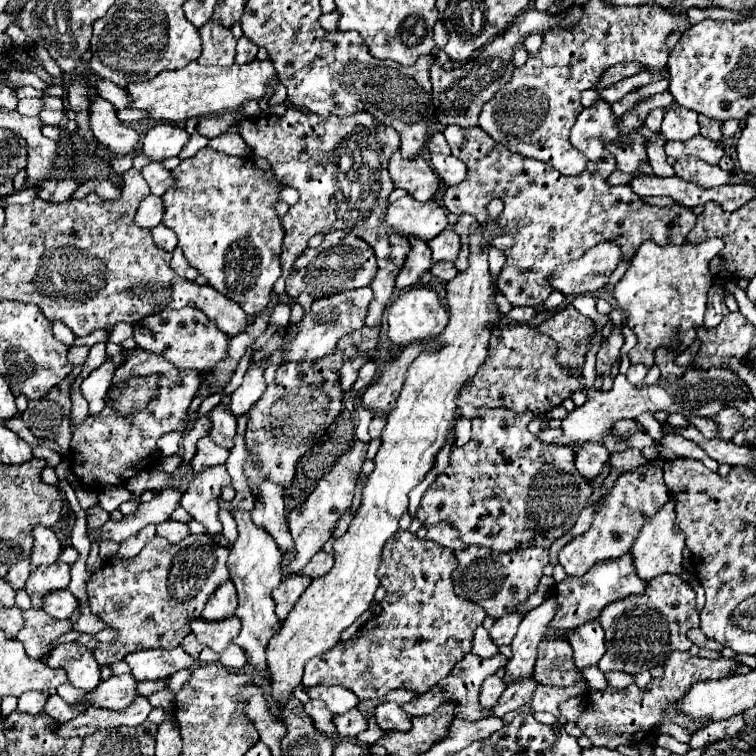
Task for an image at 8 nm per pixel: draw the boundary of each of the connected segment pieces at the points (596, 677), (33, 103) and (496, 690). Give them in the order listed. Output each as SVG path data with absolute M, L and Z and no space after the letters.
M597 666L583 668L583 670L579 670L579 672L583 674L583 678L587 678L589 688L605 688L605 686L607 686L607 680L605 680L603 672L601 672Z
M25 98L25 100L19 100L17 110L23 116L39 116L37 112L41 110L41 98Z
M497 674L489 676L489 678L481 684L481 694L479 694L479 704L481 704L481 708L489 710L489 708L495 704L495 700L499 698L499 694L501 694L503 688L505 688L505 686L503 686L503 680L501 680Z

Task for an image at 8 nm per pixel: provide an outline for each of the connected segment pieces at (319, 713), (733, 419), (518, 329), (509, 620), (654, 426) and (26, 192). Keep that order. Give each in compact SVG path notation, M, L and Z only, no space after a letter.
M309 700L305 704L305 708L313 716L315 728L319 728L319 732L323 732L323 734L335 734L337 732L335 724L333 724L333 714L327 710L327 706L321 700Z
M723 408L721 412L717 412L715 416L711 416L711 420L717 424L717 438L721 440L731 440L741 428L743 428L743 414L737 410L737 408Z
M529 324L493 328L487 350L487 358L481 364L479 372L467 380L457 398L461 414L469 420L479 408L511 408L513 412L529 410L533 414L545 414L547 410L561 406L563 400L571 398L573 392L585 390L583 374L573 372L555 360L555 340L551 340L547 334L541 334Z
M505 614L501 620L495 620L495 624L491 626L489 630L489 638L495 646L503 646L503 644L511 644L515 632L517 632L517 626L519 626L519 620L523 616L519 614Z
M641 414L641 416L637 416L635 420L641 422L641 424L647 428L649 436L651 436L651 438L657 438L657 442L659 442L659 438L661 438L661 422L657 422L657 420L653 418L653 414Z
M30 187L23 189L20 192L14 192L12 195L5 196L3 201L5 205L10 204L28 204L32 202L37 197L37 188Z

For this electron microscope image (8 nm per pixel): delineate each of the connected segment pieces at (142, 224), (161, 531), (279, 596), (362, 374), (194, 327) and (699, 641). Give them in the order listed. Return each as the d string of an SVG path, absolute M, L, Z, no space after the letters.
M149 194L137 208L135 212L135 224L139 228L155 228L157 224L161 224L161 218L163 218L163 202L161 198Z
M167 520L167 522L161 522L157 526L157 534L163 536L163 538L167 538L169 542L179 542L187 534L191 534L191 532L189 532L187 524L181 524L181 522L175 522L175 520Z
M297 574L293 578L283 578L281 584L273 590L273 600L277 602L277 616L281 620L287 616L287 612L291 612L295 600L307 590L309 584L311 584L309 576Z
M367 362L367 364L359 370L359 376L357 376L357 380L355 380L355 384L353 384L351 390L361 390L361 388L369 386L369 384L375 380L375 376L377 376L377 366L375 366L375 362Z
M183 308L183 310L161 310L155 316L147 316L145 320L137 322L133 328L133 340L141 350L161 354L165 360L175 364L181 370L199 370L205 372L215 368L227 354L229 338L211 324L197 308Z
M701 628L689 630L689 632L687 632L687 638L689 638L695 646L699 646L699 648L707 648L707 650L721 650L721 648L723 648L723 646L717 644L715 640L707 638L707 636L701 632Z

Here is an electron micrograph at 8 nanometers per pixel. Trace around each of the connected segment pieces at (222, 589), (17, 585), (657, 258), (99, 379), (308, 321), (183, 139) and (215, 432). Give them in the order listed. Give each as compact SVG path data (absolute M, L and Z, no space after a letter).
M225 580L207 600L203 608L203 618L205 620L223 620L227 616L233 616L237 608L237 592L231 580Z
M23 560L21 564L15 564L15 568L11 572L7 572L5 578L7 578L7 582L11 582L11 588L21 590L29 578L29 572L31 572L29 560Z
M709 238L701 244L667 244L667 246L659 246L657 242L643 242L635 254L635 258L631 260L627 272L623 274L623 278L617 282L613 296L617 306L625 312L625 324L637 334L639 342L637 346L629 352L629 360L631 364L645 364L647 368L651 368L655 364L655 350L661 346L667 346L673 350L675 356L679 356L681 352L685 352L691 342L695 340L695 330L699 326L703 326L703 314L705 314L705 304L707 304L707 292L713 284L713 276L709 272L709 262L713 260L713 256L719 254L719 250L723 248L723 240L719 238Z
M106 360L99 368L93 370L91 374L81 383L81 391L88 402L89 413L99 413L105 407L106 393L110 387L116 366L111 360Z
M359 288L359 290L347 290L333 296L317 298L311 304L311 312L303 314L303 320L297 326L297 336L291 342L285 342L285 336L291 330L291 324L287 328L277 328L277 332L267 342L267 356L259 354L259 362L267 360L271 364L285 364L285 362L303 362L303 360L319 360L331 352L335 352L335 344L341 336L347 332L353 332L355 328L363 326L367 306L373 300L373 290Z
M157 124L143 138L143 154L161 162L171 156L179 156L189 142L189 134L179 124Z
M217 404L211 412L211 420L213 420L213 428L211 428L209 438L217 442L219 446L231 450L233 438L237 434L237 418L231 416L231 412L227 412L221 404Z

